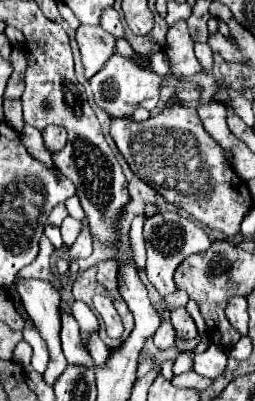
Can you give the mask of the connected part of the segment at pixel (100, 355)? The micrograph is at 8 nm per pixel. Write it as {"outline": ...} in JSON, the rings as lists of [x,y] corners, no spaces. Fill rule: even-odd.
{"outline":[[[94,332],[88,336],[88,352],[90,352],[90,356],[94,358],[96,368],[102,366],[102,364],[106,362],[106,354],[110,354],[110,350],[106,348],[106,344],[104,344],[104,342],[100,340],[100,336],[94,334]]]}

